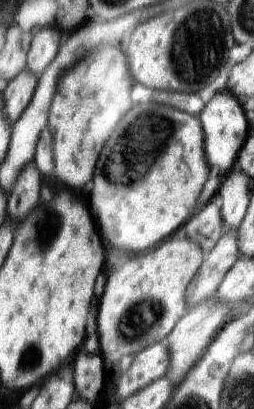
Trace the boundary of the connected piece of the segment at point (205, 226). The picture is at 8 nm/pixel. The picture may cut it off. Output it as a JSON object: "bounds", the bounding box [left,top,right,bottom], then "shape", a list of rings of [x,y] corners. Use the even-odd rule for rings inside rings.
{"bounds":[184,199,225,254],"shape":[[[217,199],[208,202],[199,213],[195,213],[184,227],[187,236],[193,238],[209,254],[225,233]]]}

